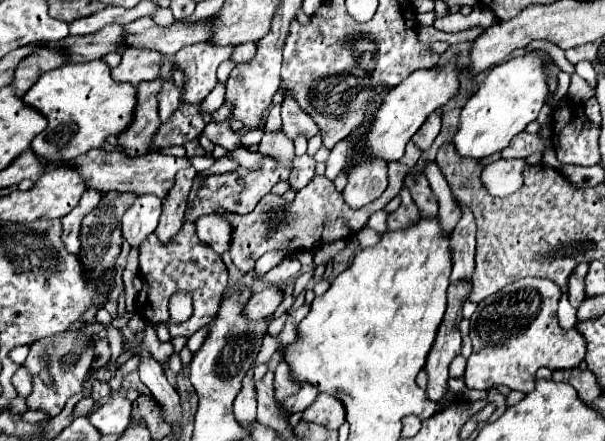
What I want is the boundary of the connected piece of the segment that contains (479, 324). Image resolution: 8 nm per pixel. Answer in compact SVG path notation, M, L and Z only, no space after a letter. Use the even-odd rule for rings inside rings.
M519 279L499 293L483 299L475 313L471 315L471 331L469 337L473 341L473 353L467 359L467 369L463 375L463 381L469 389L491 389L497 385L507 385L513 391L529 393L535 385L535 373L541 367L547 367L551 371L557 369L573 369L579 367L579 363L585 359L585 339L577 329L561 329L557 323L557 303L561 297L561 289L549 281L549 279Z

